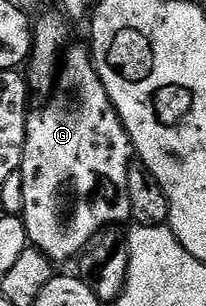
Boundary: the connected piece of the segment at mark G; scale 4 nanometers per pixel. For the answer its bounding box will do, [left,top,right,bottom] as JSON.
[19,45,134,264]

